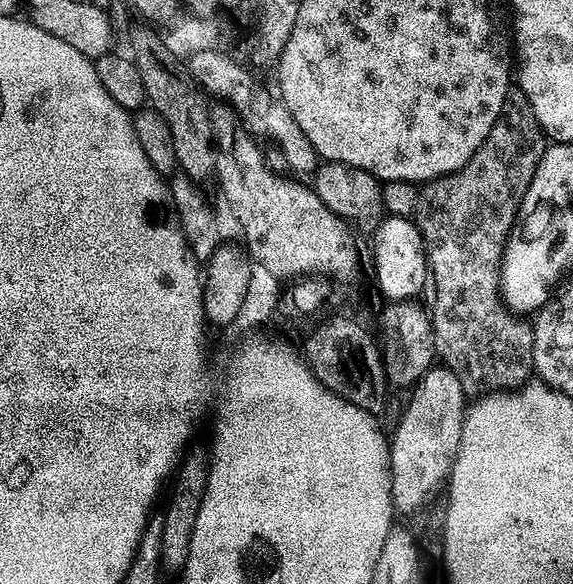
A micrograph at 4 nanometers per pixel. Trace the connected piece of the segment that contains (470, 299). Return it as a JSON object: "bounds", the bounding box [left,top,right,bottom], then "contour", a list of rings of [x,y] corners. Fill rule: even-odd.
{"bounds":[412,96,548,400],"contour":[[[514,96],[507,101],[506,107],[502,110],[502,115],[496,120],[496,124],[492,128],[492,132],[488,132],[488,136],[484,140],[484,144],[478,151],[476,151],[473,156],[466,161],[461,168],[459,168],[456,172],[452,172],[451,174],[445,174],[443,178],[436,178],[433,182],[427,182],[425,185],[421,187],[418,191],[418,203],[416,204],[416,208],[414,209],[414,217],[412,219],[415,226],[418,227],[418,231],[420,232],[420,236],[422,237],[422,244],[426,248],[426,264],[428,267],[428,278],[432,283],[432,290],[434,286],[434,299],[431,300],[430,306],[428,305],[428,313],[430,316],[430,323],[432,324],[432,332],[434,333],[434,352],[435,355],[440,359],[441,365],[449,368],[453,374],[460,380],[460,384],[462,385],[462,390],[466,393],[467,399],[477,400],[487,394],[497,394],[499,392],[509,392],[512,390],[517,390],[518,387],[526,385],[527,382],[531,381],[532,375],[534,374],[534,357],[532,356],[532,344],[534,343],[534,328],[533,325],[529,321],[526,322],[522,318],[517,318],[519,316],[517,313],[511,312],[508,309],[506,302],[504,301],[503,295],[500,293],[500,275],[502,273],[502,253],[506,251],[506,242],[510,239],[510,229],[514,226],[514,223],[518,216],[518,207],[522,205],[522,194],[524,192],[528,192],[528,184],[532,184],[532,176],[536,176],[536,168],[540,164],[540,160],[544,156],[544,152],[546,151],[548,145],[548,139],[545,134],[542,133],[542,125],[536,120],[536,116],[532,112],[532,108],[528,104],[528,100],[521,96]]]}

